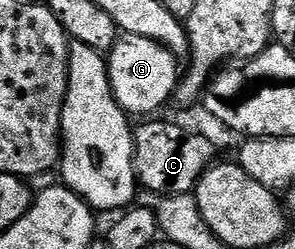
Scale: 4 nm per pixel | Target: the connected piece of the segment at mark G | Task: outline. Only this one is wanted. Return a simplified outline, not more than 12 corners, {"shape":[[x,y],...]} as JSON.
{"shape":[[119,35],[105,57],[127,117],[175,95],[179,59],[152,38]]}

